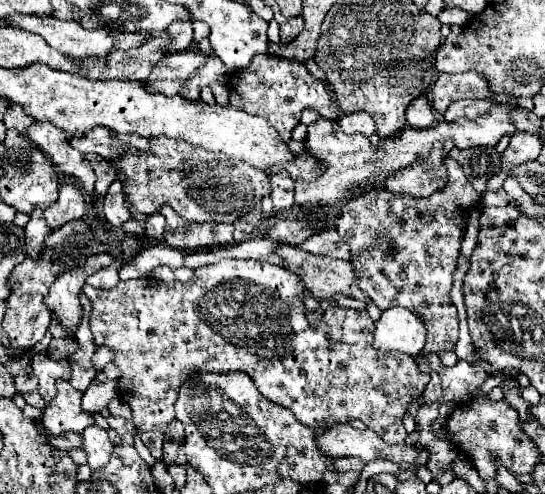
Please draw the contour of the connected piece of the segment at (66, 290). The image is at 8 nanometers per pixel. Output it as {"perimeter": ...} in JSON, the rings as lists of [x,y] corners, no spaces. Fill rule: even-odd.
{"perimeter":[[[97,253],[97,255],[91,255],[83,267],[73,267],[57,275],[55,283],[49,289],[49,295],[45,297],[45,305],[59,317],[67,333],[75,334],[77,327],[81,325],[83,307],[81,307],[79,295],[85,285],[85,279],[111,263],[113,263],[113,257],[109,253]]]}

